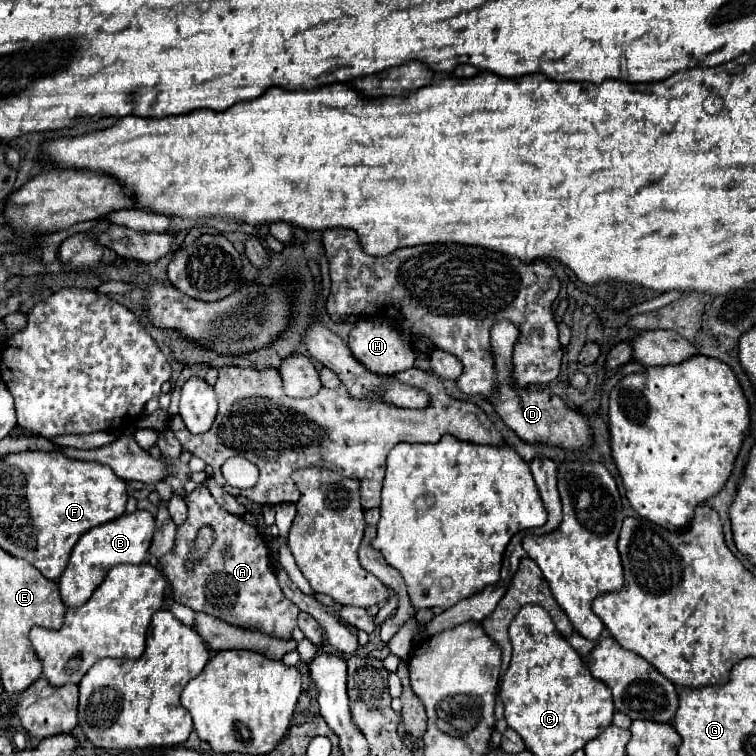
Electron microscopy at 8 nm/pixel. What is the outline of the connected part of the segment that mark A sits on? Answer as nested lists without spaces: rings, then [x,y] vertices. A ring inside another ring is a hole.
[[[198,486],[194,492],[186,494],[184,500],[188,506],[188,518],[182,526],[178,526],[174,550],[160,558],[160,568],[174,590],[174,600],[196,612],[200,610],[212,614],[232,626],[252,632],[266,632],[268,636],[282,636],[282,640],[288,640],[296,628],[300,608],[282,596],[278,578],[274,576],[270,550],[258,530],[246,524],[244,518],[228,514],[220,504],[216,504],[204,486]],[[202,526],[214,528],[216,542],[202,564],[198,564],[192,572],[182,574],[182,562],[186,560],[190,544]]]

